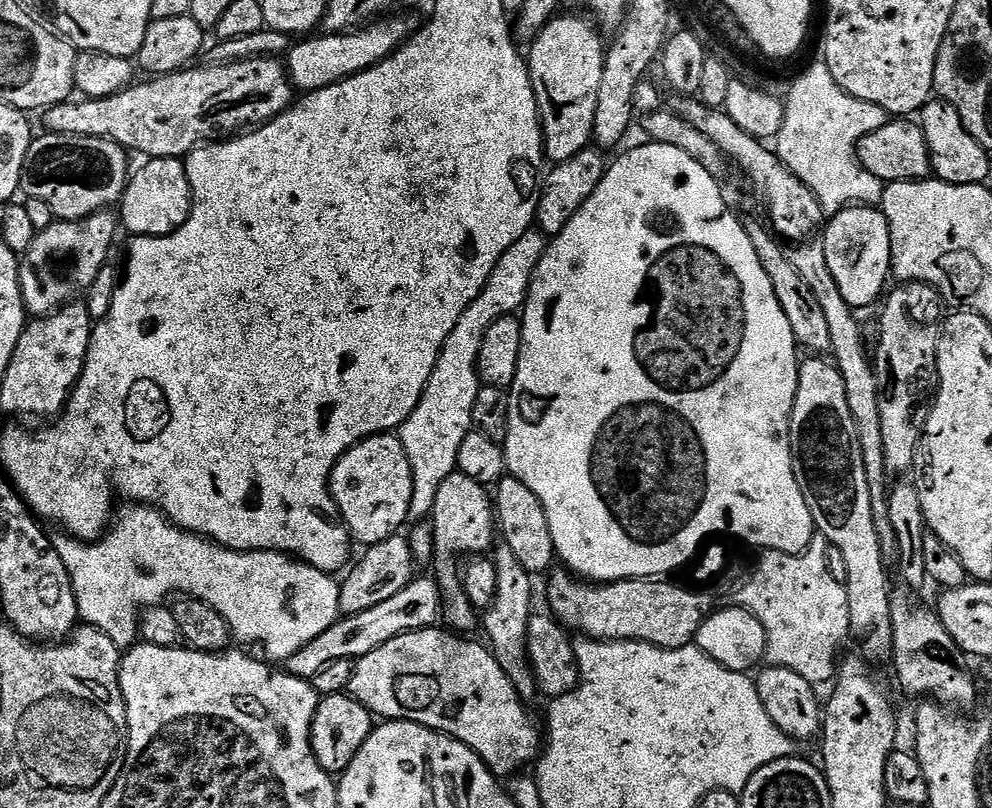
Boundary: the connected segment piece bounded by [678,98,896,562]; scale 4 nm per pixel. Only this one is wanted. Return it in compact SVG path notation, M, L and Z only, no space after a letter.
M696 98L681 99L679 101L681 104L678 105L680 116L686 118L686 122L690 122L690 126L702 130L702 134L706 134L706 138L710 138L710 142L714 142L714 146L718 146L718 150L723 152L725 157L731 158L734 164L736 161L737 166L748 175L753 190L760 195L760 200L764 203L764 212L768 215L769 221L767 220L767 223L770 225L771 231L784 245L786 258L790 258L794 270L798 270L798 274L802 274L806 286L810 286L814 298L818 298L818 303L821 304L823 312L826 313L826 322L830 329L830 346L832 347L830 356L836 368L842 374L842 386L846 386L846 403L850 406L850 415L854 417L854 426L858 430L858 446L862 446L862 466L866 466L866 482L870 486L870 510L874 514L874 530L880 539L885 561L895 561L896 539L894 538L894 526L890 526L890 506L888 505L890 474L886 470L886 449L882 442L882 413L878 411L876 369L873 359L870 357L869 349L867 352L864 346L864 332L860 329L862 327L861 321L858 319L857 313L846 302L846 298L842 298L842 290L838 290L838 282L834 282L834 274L830 274L830 266L826 266L826 250L824 249L824 237L822 235L826 227L826 213L821 208L820 199L816 197L816 193L810 191L780 161L779 156L765 141L755 140L753 136L746 134L746 130L742 130L742 126L738 126L738 122L734 122L734 118L730 118L727 112L723 110L711 112L706 105L699 104L698 101L699 99Z

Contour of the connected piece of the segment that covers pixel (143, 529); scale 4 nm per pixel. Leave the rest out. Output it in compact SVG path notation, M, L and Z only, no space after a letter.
M139 502L129 503L127 506L124 506L121 512L119 509L111 521L110 527L95 542L85 542L67 534L60 534L60 537L58 535L55 537L54 543L58 554L62 558L62 562L66 562L66 570L70 574L70 582L74 586L74 598L78 598L78 610L80 611L81 621L89 628L102 630L102 634L106 634L106 638L110 638L110 642L114 642L114 646L121 650L127 650L137 643L141 611L145 608L163 605L167 601L164 599L171 592L180 592L176 594L209 604L214 611L222 614L222 618L228 623L228 629L231 630L233 637L237 641L245 640L248 644L257 644L258 647L264 648L265 654L269 656L265 657L272 662L288 661L291 656L298 654L304 646L314 642L314 638L318 638L318 634L330 630L330 626L334 626L342 615L340 610L340 586L335 575L318 570L314 566L304 563L303 560L297 560L282 552L235 552L233 548L224 548L203 536L193 536L190 532L183 532L159 508L145 506Z

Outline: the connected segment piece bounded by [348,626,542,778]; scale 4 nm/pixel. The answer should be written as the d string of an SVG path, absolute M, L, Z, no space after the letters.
M440 626L390 638L390 642L378 646L378 650L371 651L355 663L354 676L348 687L349 695L362 702L377 717L413 721L433 728L435 732L445 732L470 746L470 750L474 750L474 754L478 754L478 758L482 758L485 766L498 778L515 777L519 768L526 767L528 763L531 765L541 755L542 732L528 717L524 709L527 708L525 701L520 699L502 666L498 666L491 651L481 644L475 644L472 638L461 638Z

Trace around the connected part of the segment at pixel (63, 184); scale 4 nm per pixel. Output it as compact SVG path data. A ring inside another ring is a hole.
M37 135L33 139L30 150L26 150L26 162L22 162L20 192L26 194L28 200L46 202L56 220L85 220L95 212L103 212L119 205L130 179L130 156L121 144L93 136L43 135Z

